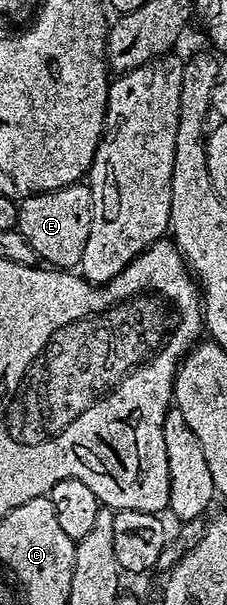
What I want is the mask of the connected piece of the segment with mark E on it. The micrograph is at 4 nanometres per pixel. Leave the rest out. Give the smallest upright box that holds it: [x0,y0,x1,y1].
[17,182,93,269]

